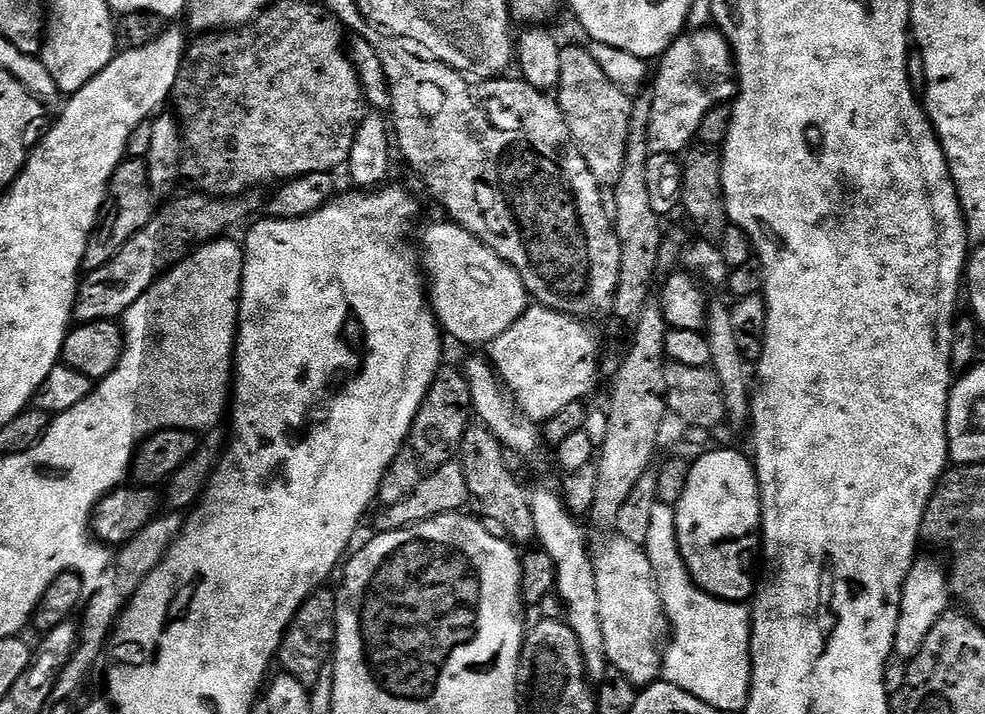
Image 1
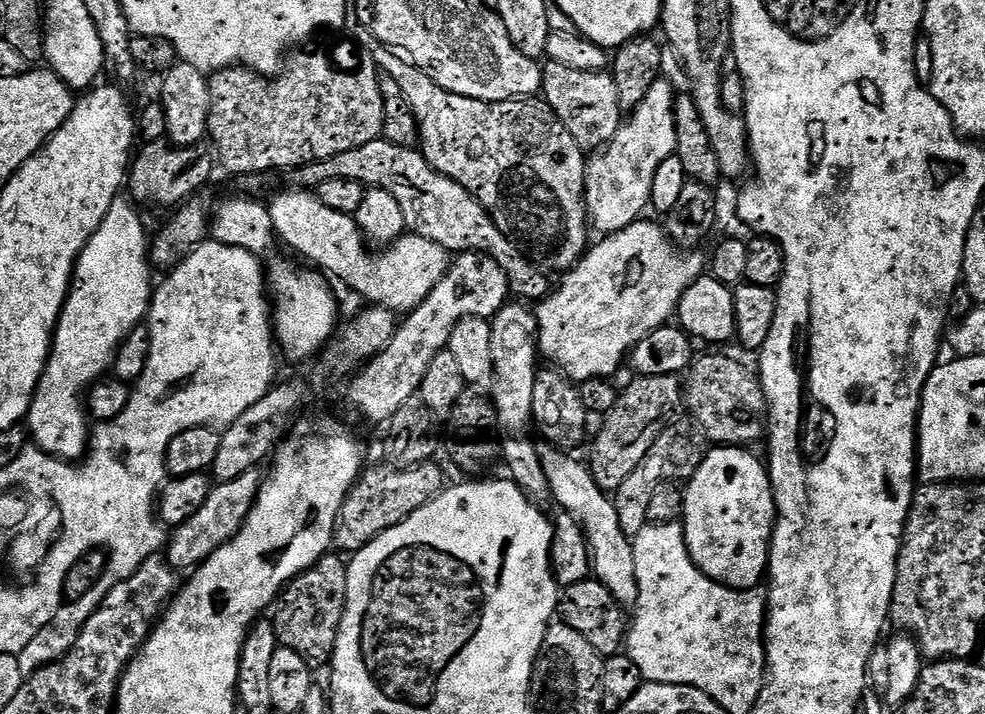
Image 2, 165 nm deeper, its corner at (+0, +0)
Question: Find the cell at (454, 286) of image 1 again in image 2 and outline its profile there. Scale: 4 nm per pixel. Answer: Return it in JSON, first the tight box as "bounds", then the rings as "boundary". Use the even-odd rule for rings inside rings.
{"bounds":[268,191,450,314],"boundary":[[[287,191],[278,193],[268,204],[272,229],[279,241],[301,252],[309,260],[305,261],[321,273],[329,277],[337,276],[346,287],[353,288],[362,299],[368,300],[364,302],[369,305],[388,308],[397,314],[410,313],[428,297],[434,286],[438,286],[438,282],[442,282],[448,272],[450,254],[438,246],[438,242],[405,234],[383,250],[368,252],[369,245],[364,233],[353,217],[330,210],[330,206],[323,204],[319,195],[311,191]]]}

